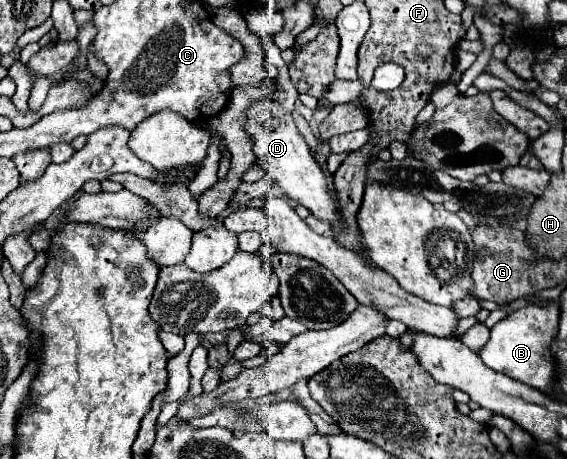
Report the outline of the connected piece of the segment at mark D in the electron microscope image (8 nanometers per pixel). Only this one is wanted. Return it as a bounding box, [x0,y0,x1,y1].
[243,98,341,226]

